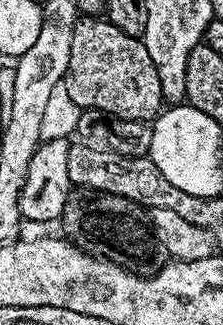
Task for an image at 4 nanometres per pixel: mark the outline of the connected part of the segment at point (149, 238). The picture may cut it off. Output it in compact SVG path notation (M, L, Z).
M72 191L61 218L62 232L66 240L91 257L112 261L117 267L138 273L140 277L152 277L154 273L160 273L167 264L167 248L157 239L154 228L144 218L144 222L139 218L139 213L137 206L121 195Z

